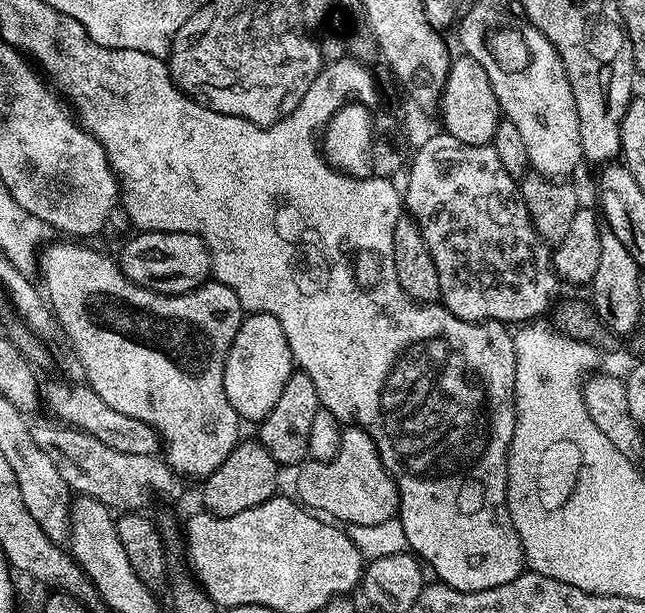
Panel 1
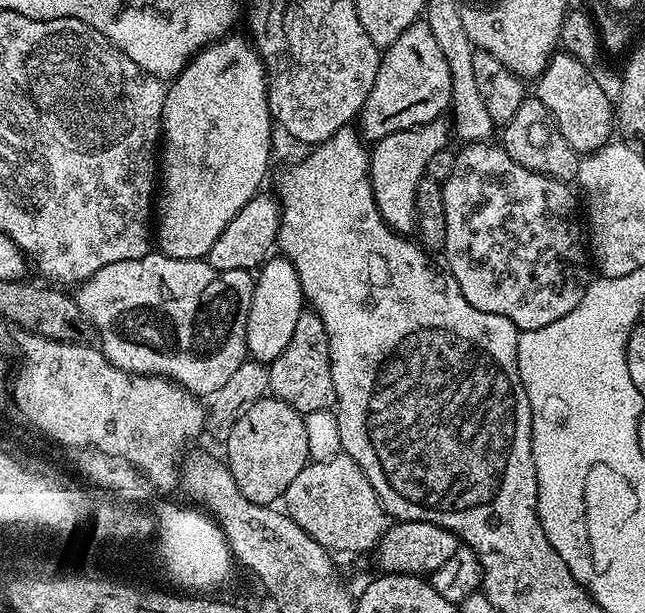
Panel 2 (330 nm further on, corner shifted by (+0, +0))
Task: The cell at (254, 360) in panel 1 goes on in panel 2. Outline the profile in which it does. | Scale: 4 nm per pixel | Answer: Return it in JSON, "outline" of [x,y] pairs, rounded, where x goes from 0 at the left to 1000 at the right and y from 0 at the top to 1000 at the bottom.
{"outline":[[[433,414],[417,416],[403,432],[394,450],[388,512],[381,519],[381,564],[389,586],[402,587],[414,597],[422,592],[443,564],[450,564],[450,551],[456,545],[456,532],[465,511],[473,507],[474,491],[468,480],[468,467],[462,460],[462,440],[445,421]]]}

